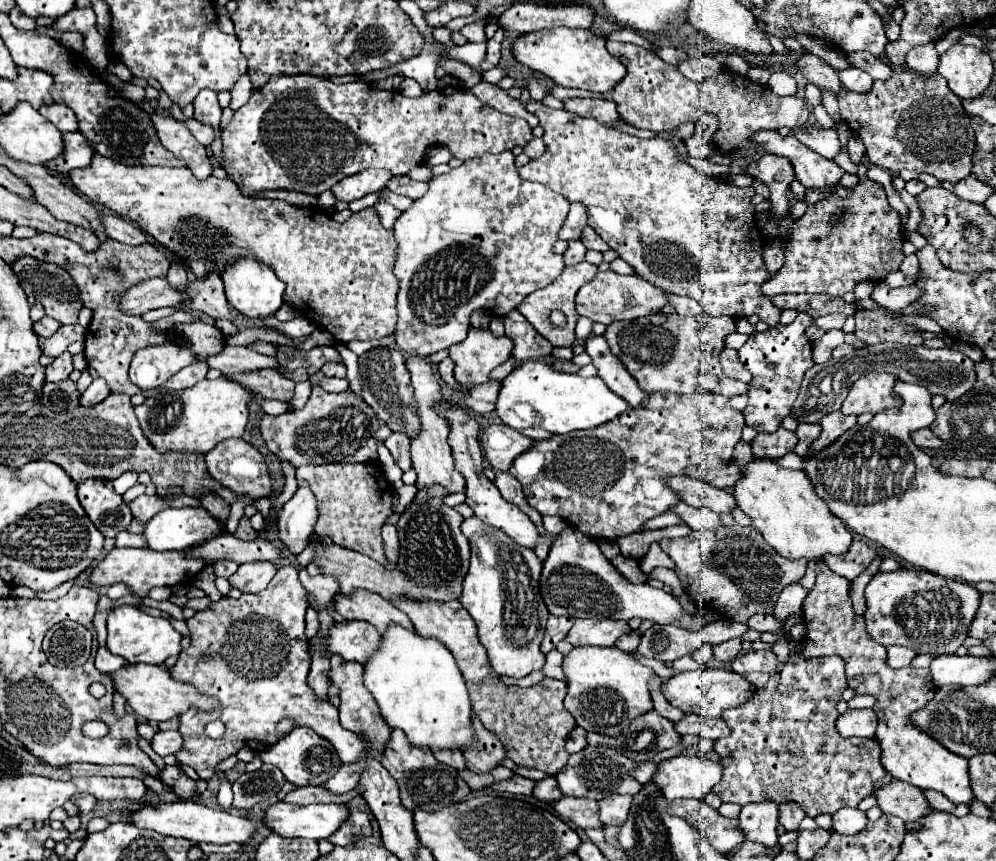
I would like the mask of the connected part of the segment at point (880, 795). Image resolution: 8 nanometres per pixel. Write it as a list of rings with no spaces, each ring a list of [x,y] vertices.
[[[902,780],[888,782],[876,792],[876,798],[884,814],[898,816],[904,822],[916,822],[932,812],[930,804],[926,804],[926,796],[922,796],[922,790]]]

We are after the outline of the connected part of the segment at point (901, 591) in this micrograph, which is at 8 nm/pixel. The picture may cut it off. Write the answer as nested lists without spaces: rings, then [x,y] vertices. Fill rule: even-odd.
[[[898,568],[888,574],[876,574],[866,590],[866,630],[882,646],[904,646],[916,654],[956,654],[968,638],[970,622],[980,604],[980,592],[972,584],[946,580],[918,568]]]

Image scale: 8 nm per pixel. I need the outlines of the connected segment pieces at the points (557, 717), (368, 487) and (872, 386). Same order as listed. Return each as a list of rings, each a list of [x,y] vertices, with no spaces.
[[[396,600],[394,604],[408,614],[420,636],[434,638],[452,652],[468,684],[474,714],[482,720],[482,724],[490,732],[494,732],[504,742],[506,754],[514,764],[524,768],[536,768],[550,776],[554,776],[558,770],[564,768],[570,756],[564,744],[570,730],[576,726],[570,712],[566,712],[566,708],[562,706],[562,700],[566,696],[566,682],[544,678],[540,684],[532,688],[520,688],[510,684],[506,686],[488,664],[486,648],[480,644],[476,636],[476,624],[468,614],[468,610],[458,600],[444,604]]]
[[[324,464],[324,466],[300,466],[296,470],[296,478],[300,480],[308,480],[316,500],[318,500],[318,522],[316,522],[316,534],[318,536],[330,536],[334,540],[334,544],[340,544],[344,548],[352,548],[356,552],[362,552],[374,560],[378,560],[380,564],[384,564],[386,568],[394,568],[394,564],[390,564],[384,556],[384,548],[382,548],[382,536],[380,536],[380,528],[384,526],[386,518],[392,514],[392,486],[386,482],[382,470],[378,464]]]
[[[866,374],[856,380],[842,404],[844,414],[878,414],[886,408],[898,408],[902,402],[892,396],[892,386],[896,378],[892,374]]]

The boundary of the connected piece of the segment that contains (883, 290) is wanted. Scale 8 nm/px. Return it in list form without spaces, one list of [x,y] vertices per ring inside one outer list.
[[[882,282],[876,284],[874,292],[872,292],[872,300],[876,300],[880,306],[892,310],[892,312],[900,312],[902,308],[910,306],[912,302],[916,302],[920,298],[920,290],[916,284],[910,286],[902,286],[902,288],[890,288]]]

